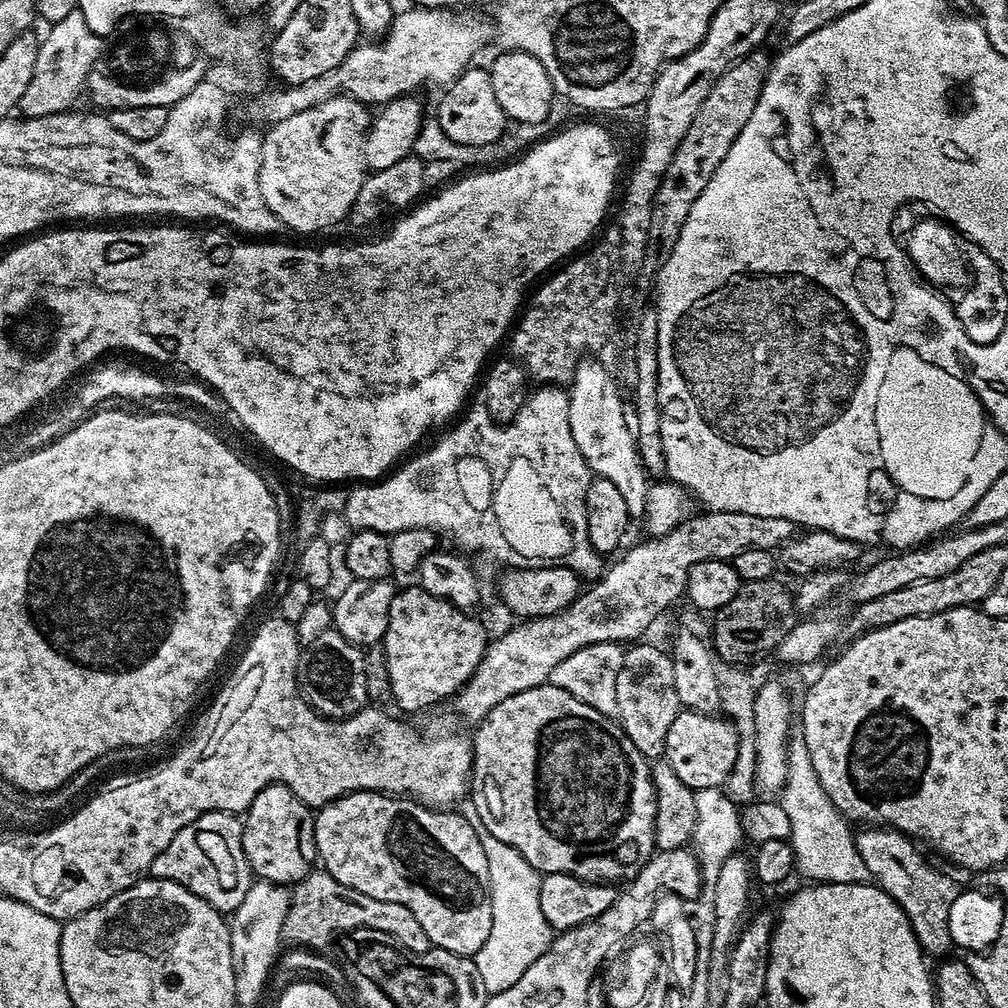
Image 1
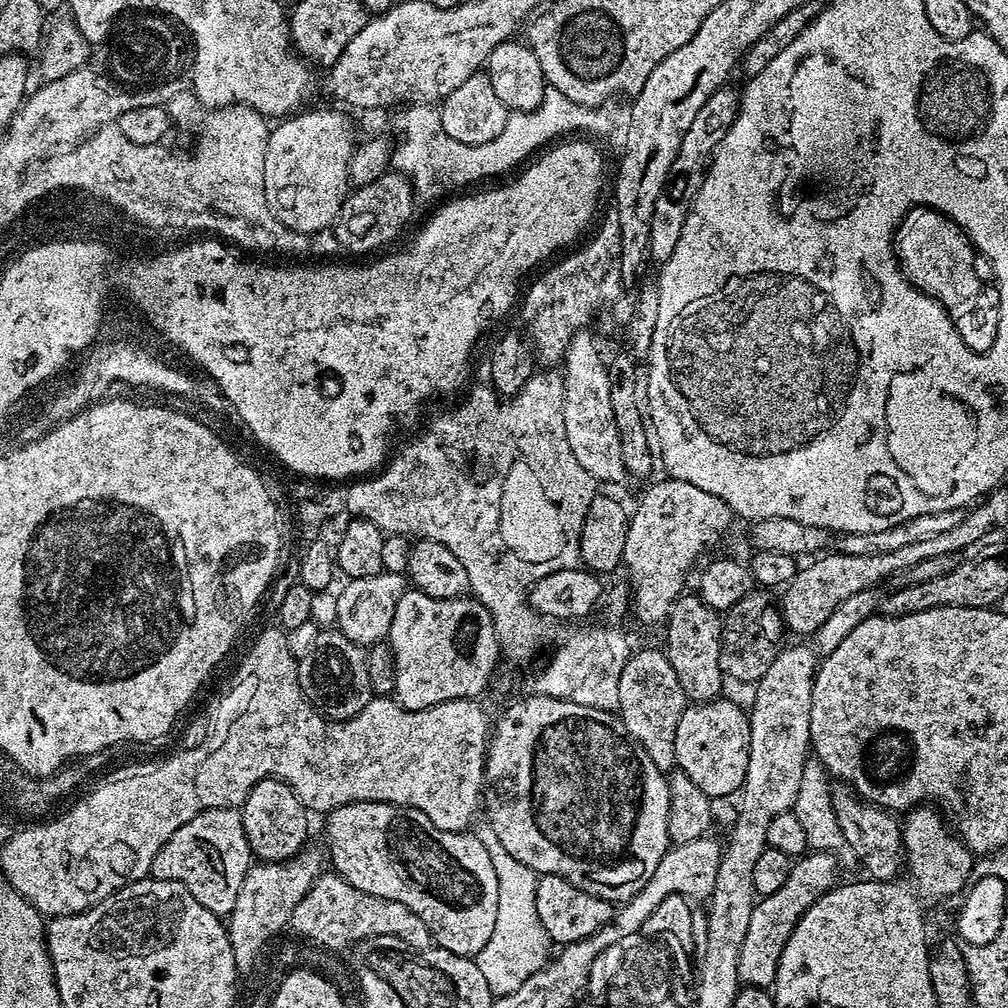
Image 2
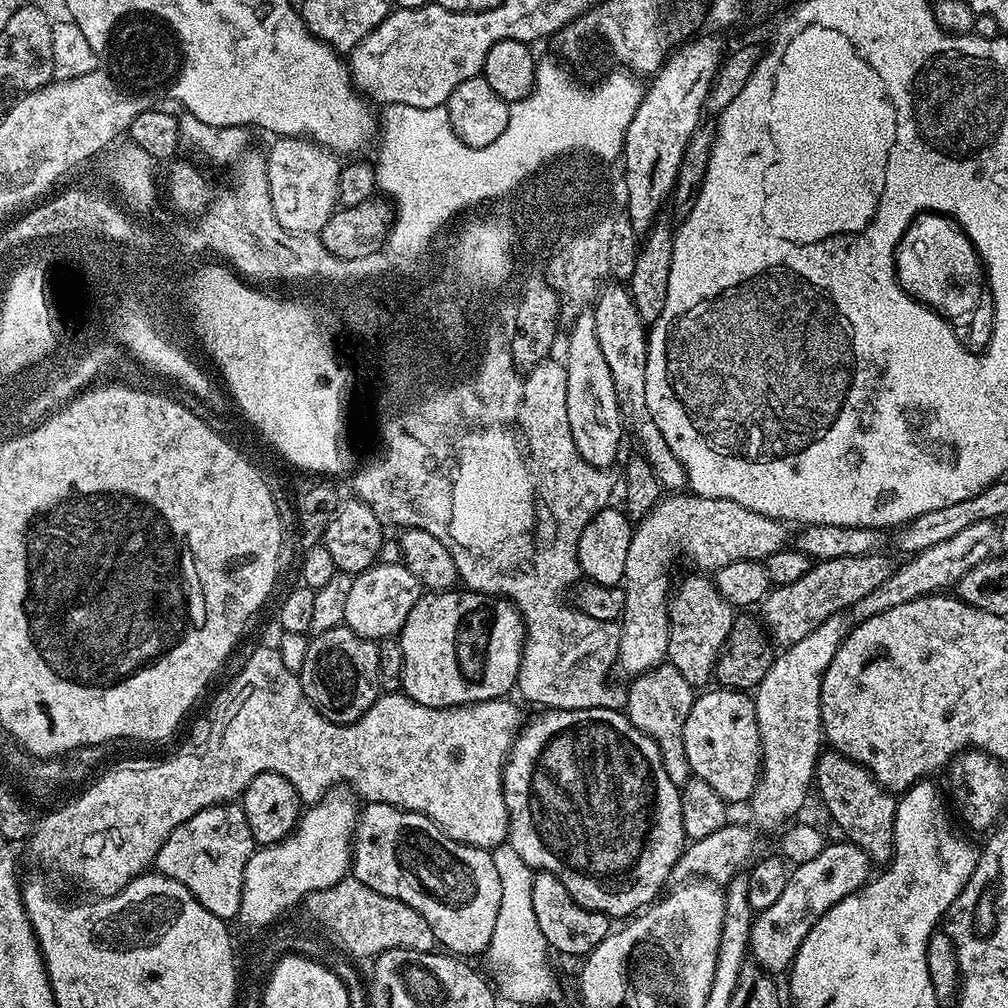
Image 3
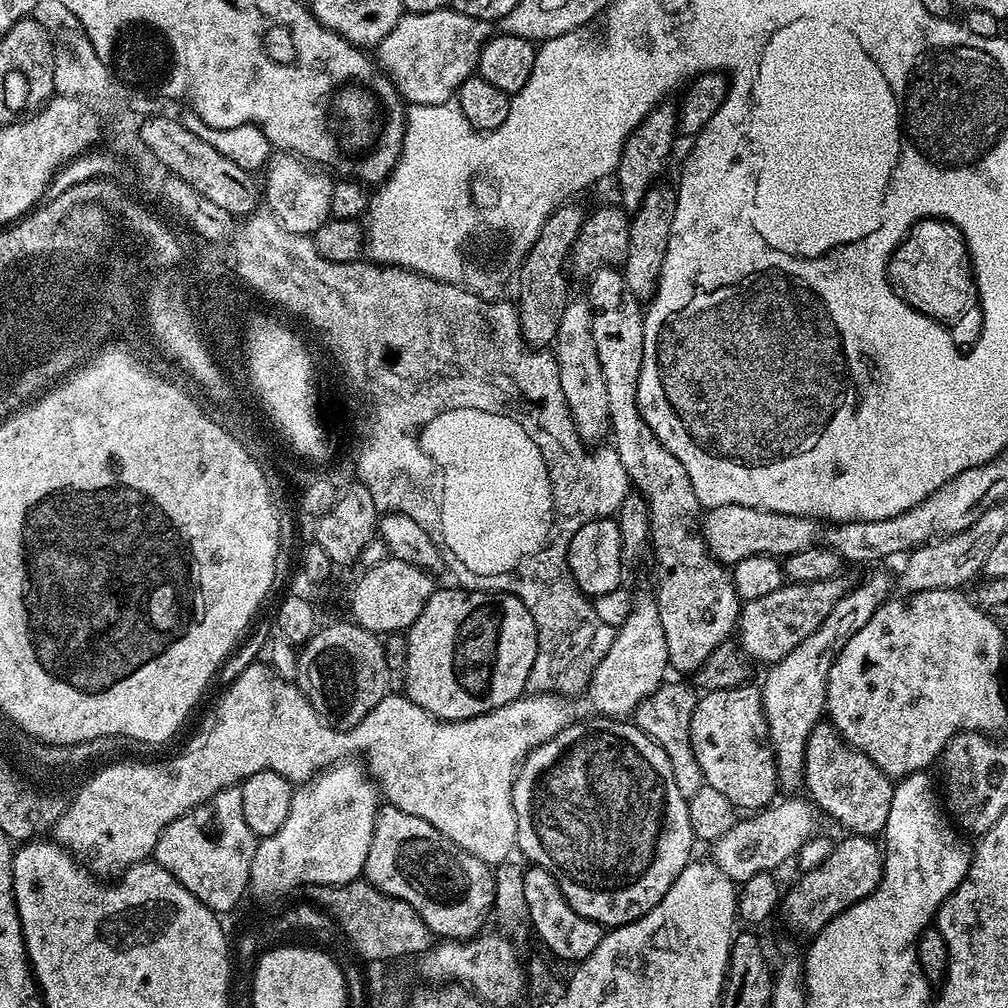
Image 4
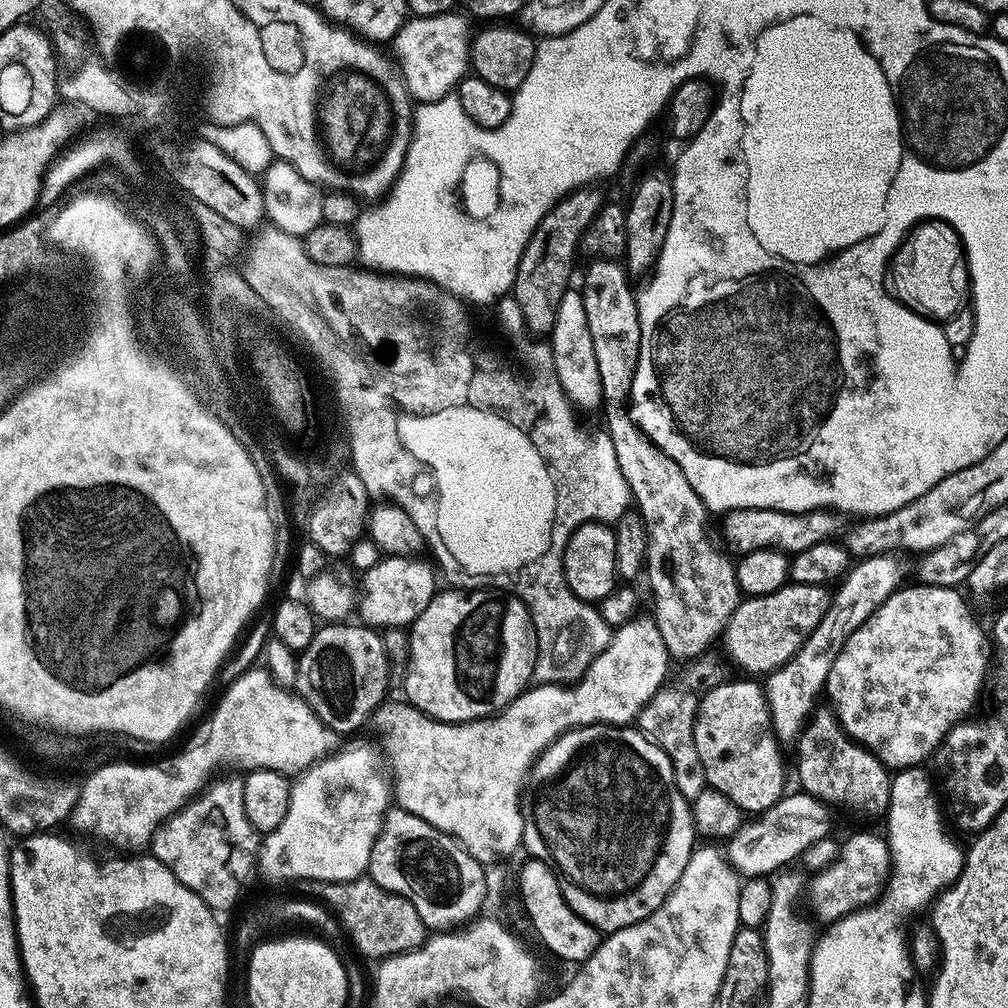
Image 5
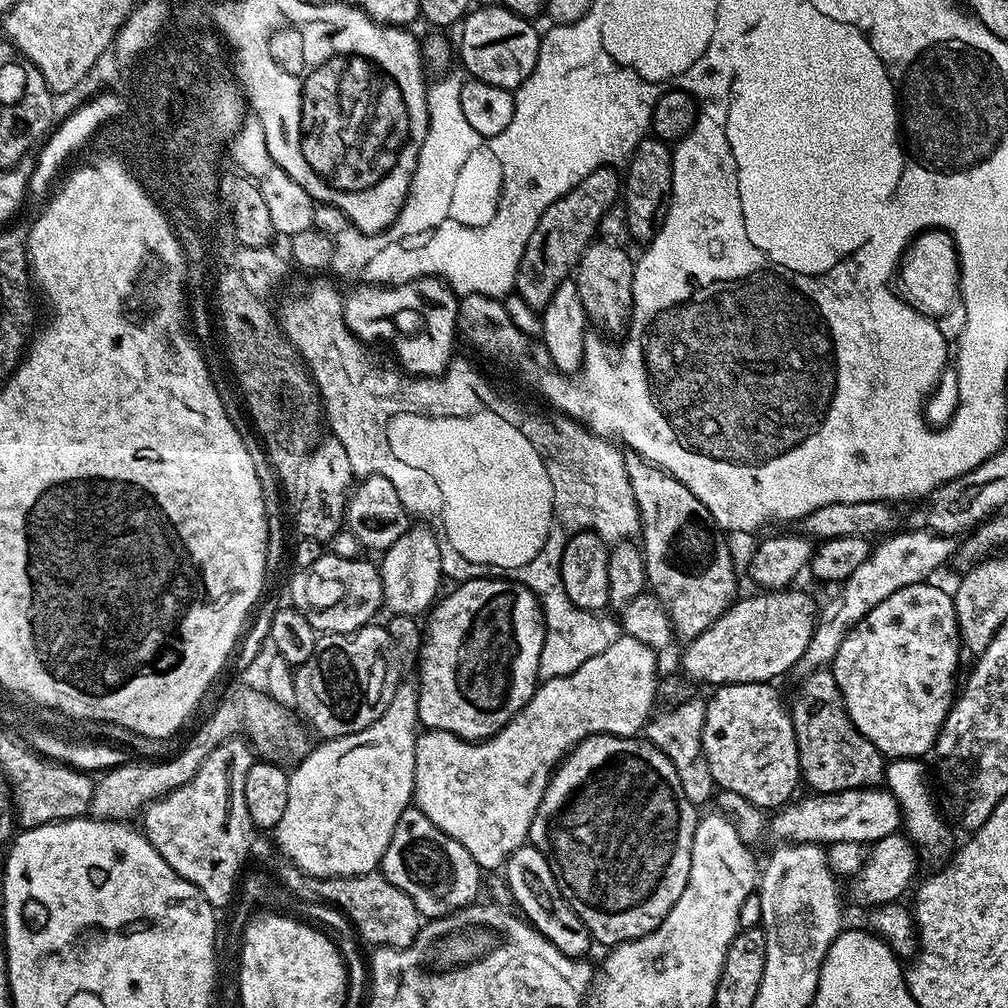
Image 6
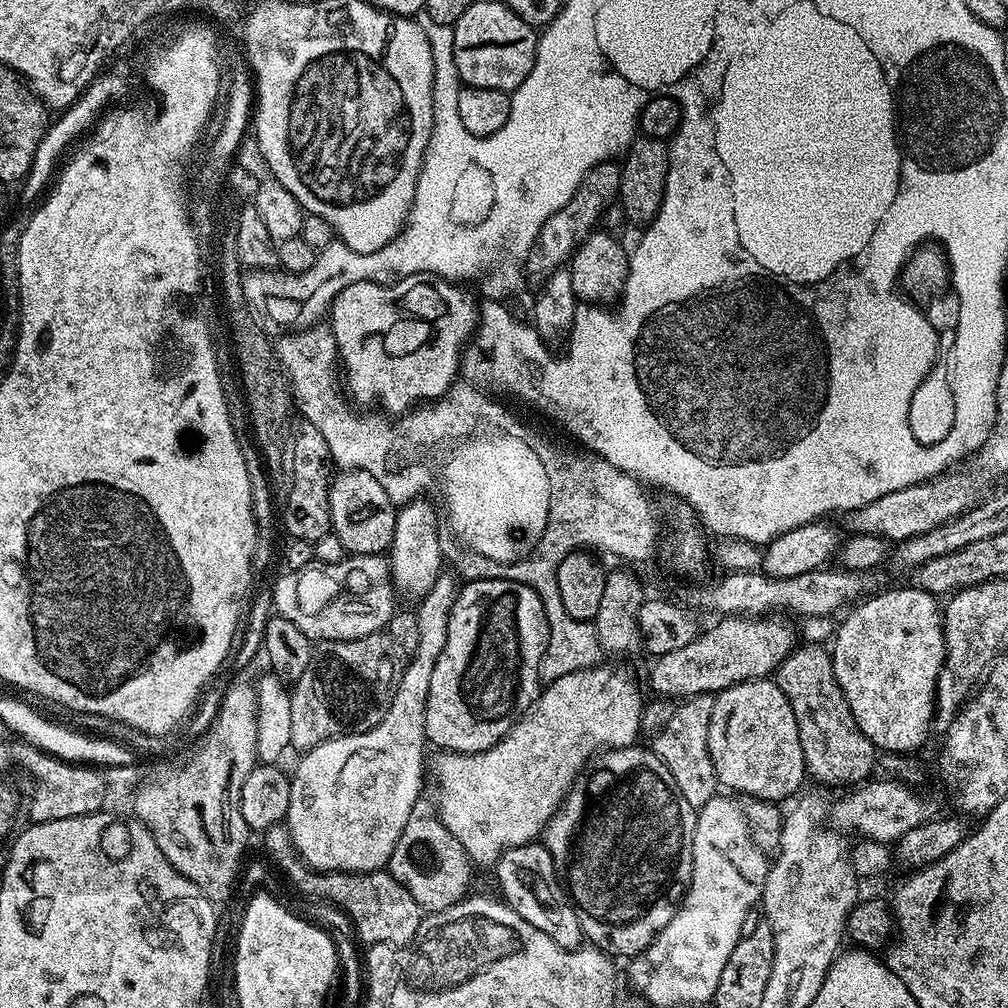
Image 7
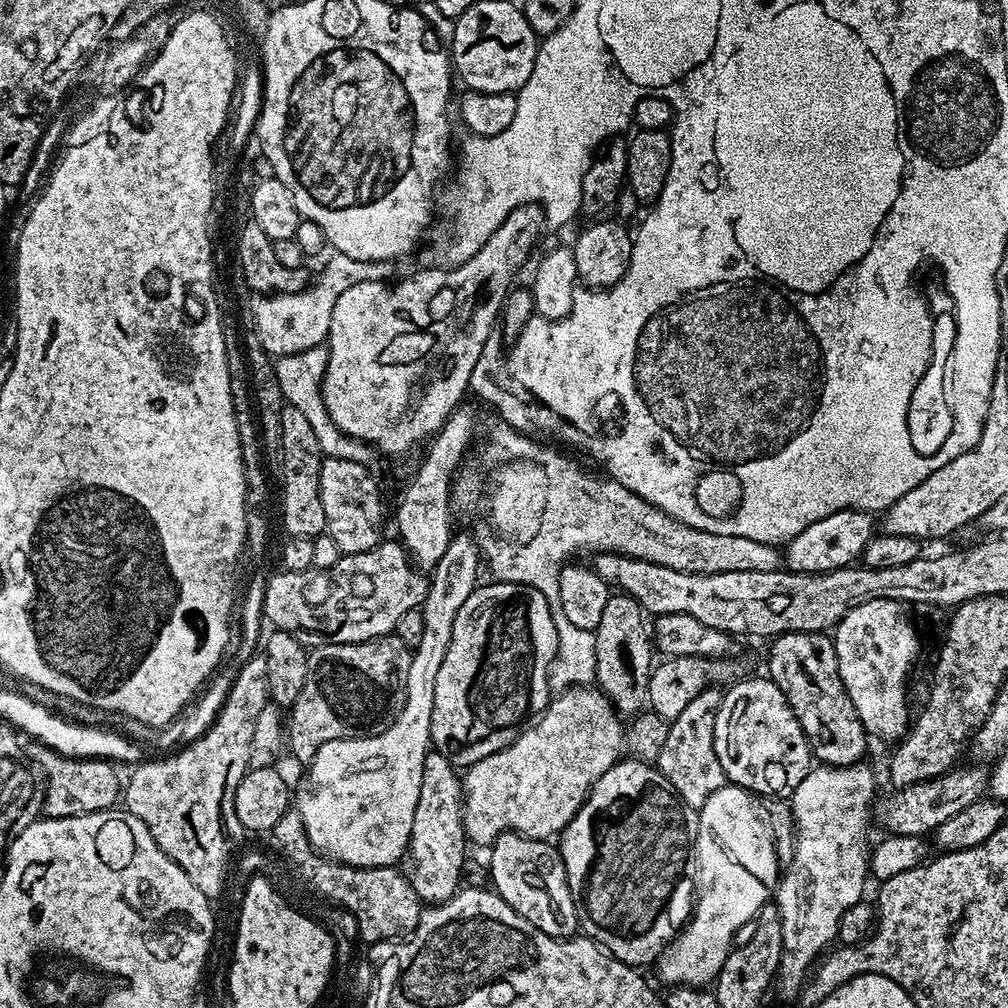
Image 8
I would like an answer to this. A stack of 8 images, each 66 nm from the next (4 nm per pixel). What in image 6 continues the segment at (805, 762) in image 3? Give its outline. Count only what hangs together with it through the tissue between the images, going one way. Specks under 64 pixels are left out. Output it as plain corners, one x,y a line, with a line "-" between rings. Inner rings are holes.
896,530
893,531
891,534
885,535
883,539
881,539
884,541
882,541
880,545
877,543
875,547
873,547
872,553
866,558
866,562
862,562
862,566
858,566
858,570
854,570
854,574
850,574
850,578
848,580
845,580
843,584
839,585
837,592
840,593
838,593
837,596
834,597
833,600
825,606
825,608
823,605
822,611
819,613
818,619
815,621
815,628
813,630
812,637
810,638
809,645
806,646
805,653
802,654
801,660
798,665
799,671
802,670
801,673
807,674
809,672
815,672
817,670
823,669
825,666
831,665
832,659
834,659
834,657
836,657
836,655
838,654
838,646
842,646
842,638
846,638
846,634
849,632
849,630
852,629
852,627
856,625
856,623
859,622
859,620
861,620
866,613
868,613
870,610
874,610
874,606
878,606
878,602
882,602
886,598
890,598
890,594
894,594
898,590
902,590
906,586
914,586
915,584
925,583
925,581
927,581
929,577
931,577
928,576
931,574
931,572
938,571
944,563
948,564
949,561
953,559
953,556
955,556
956,551
958,549
957,537
942,536
935,532
929,532
927,530
912,531
916,532
899,532
899,530

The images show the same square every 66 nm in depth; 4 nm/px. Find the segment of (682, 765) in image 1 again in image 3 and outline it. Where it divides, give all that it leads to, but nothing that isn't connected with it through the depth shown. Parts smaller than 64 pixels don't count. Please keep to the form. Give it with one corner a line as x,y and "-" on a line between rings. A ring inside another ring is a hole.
721,686
714,688
713,692
704,692
701,696
699,693
692,701
690,714
686,714
686,730
682,730
682,738
686,742
686,762
690,762
692,776
712,786
725,802
748,802
760,780
762,746
758,734
756,702
747,691
735,691

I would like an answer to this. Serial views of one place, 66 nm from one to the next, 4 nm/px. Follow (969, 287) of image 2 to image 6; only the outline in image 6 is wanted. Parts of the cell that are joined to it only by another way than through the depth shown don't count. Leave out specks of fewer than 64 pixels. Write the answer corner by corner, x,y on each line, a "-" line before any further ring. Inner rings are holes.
929,228
913,236
911,244
900,257
898,295
915,312
929,318
946,314
958,303
962,296
962,257
956,253
956,241
949,232
943,228

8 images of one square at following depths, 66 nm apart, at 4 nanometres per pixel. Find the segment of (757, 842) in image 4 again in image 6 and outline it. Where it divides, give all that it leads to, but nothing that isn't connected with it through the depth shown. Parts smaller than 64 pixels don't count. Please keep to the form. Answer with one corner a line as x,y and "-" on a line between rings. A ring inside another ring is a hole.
887,787
822,792
811,798
813,800
786,803
773,815
776,817
771,817
770,832
777,836
777,841
821,846
856,842
871,846
882,838
901,831
900,803
893,798

